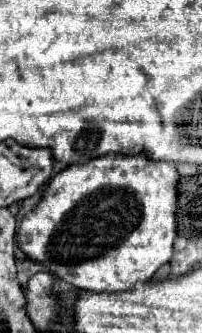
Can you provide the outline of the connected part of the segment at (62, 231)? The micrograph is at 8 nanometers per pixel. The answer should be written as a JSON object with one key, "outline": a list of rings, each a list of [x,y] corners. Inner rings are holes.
{"outline":[[[104,155],[88,163],[70,165],[52,177],[42,201],[30,211],[18,233],[20,249],[48,267],[58,279],[86,291],[118,293],[146,283],[152,275],[174,255],[176,209],[178,209],[178,181],[176,163],[152,161],[148,155]]]}

